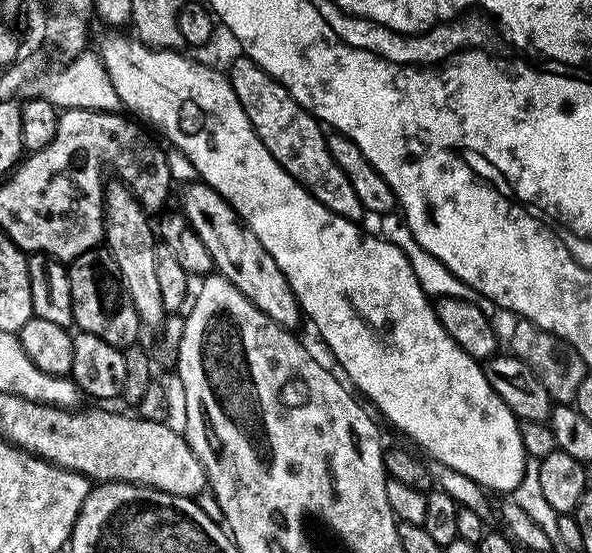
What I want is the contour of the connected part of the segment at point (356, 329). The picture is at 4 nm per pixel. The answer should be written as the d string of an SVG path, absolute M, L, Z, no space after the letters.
M107 30L107 33L103 36L103 41L99 44L99 48L97 47L97 55L103 61L105 70L109 74L110 91L113 93L114 99L116 96L128 108L126 111L132 117L138 118L144 125L150 126L149 124L152 124L177 151L184 152L187 155L188 162L195 167L195 172L199 175L196 177L202 183L208 184L213 190L217 190L217 194L221 194L221 198L225 198L225 202L229 202L229 206L233 206L233 210L239 215L240 220L246 224L247 228L253 234L257 234L257 242L261 242L261 246L265 246L265 250L269 250L269 254L273 254L273 262L277 262L277 266L281 266L281 274L285 274L293 294L299 300L299 307L303 309L304 317L315 323L320 338L327 343L328 350L335 355L336 362L343 367L344 373L342 372L342 375L349 381L350 387L360 397L368 396L375 403L376 409L374 408L374 411L376 413L379 411L397 431L404 432L412 440L410 443L416 449L424 448L424 450L419 450L426 453L434 463L444 464L469 478L473 478L484 490L490 490L492 493L494 493L493 491L507 492L507 494L514 493L515 487L521 482L523 471L527 469L527 460L521 446L519 421L515 419L515 415L511 413L509 406L505 406L505 402L501 402L501 398L497 398L493 386L489 386L489 382L483 373L482 363L474 360L469 354L465 354L465 350L461 350L461 346L457 346L457 342L448 334L445 326L441 326L441 322L435 313L435 305L430 299L427 301L427 296L423 293L422 286L419 285L419 276L415 273L410 258L397 245L390 244L387 240L378 240L375 236L362 236L359 233L360 225L356 221L346 220L337 214L333 214L328 208L321 206L321 202L317 202L317 198L313 198L308 194L279 165L277 158L273 158L273 154L269 154L269 150L265 150L265 146L261 142L261 138L257 138L249 118L245 118L245 110L241 110L241 102L237 102L237 94L233 94L233 86L224 73L222 76L217 69L210 68L207 64L198 64L197 61L182 56L184 54L182 51L169 48L151 48L148 44L142 44L134 35L128 34L126 36L125 33L126 31L123 30Z

